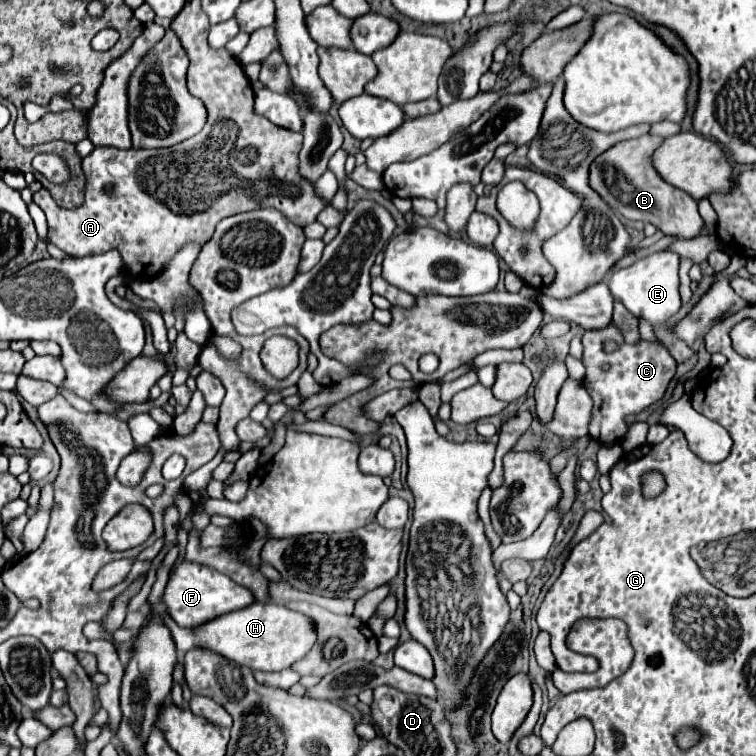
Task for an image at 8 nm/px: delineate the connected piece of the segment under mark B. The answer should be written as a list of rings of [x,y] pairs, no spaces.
[[[643,135],[617,143],[591,165],[591,187],[609,203],[611,209],[631,221],[655,225],[665,235],[679,235],[683,239],[697,237],[703,229],[703,219],[697,211],[697,201],[681,189],[665,183],[657,169],[651,165],[651,151],[663,143],[663,137]]]

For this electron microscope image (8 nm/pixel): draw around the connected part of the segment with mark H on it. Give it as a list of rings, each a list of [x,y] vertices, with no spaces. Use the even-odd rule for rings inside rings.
[[[255,601],[245,609],[221,615],[207,625],[197,627],[197,631],[179,627],[167,613],[161,613],[161,617],[181,651],[189,651],[191,647],[211,647],[211,651],[219,651],[223,657],[251,667],[253,671],[283,671],[295,661],[301,661],[317,641],[315,623],[307,615],[275,605],[273,601]]]

